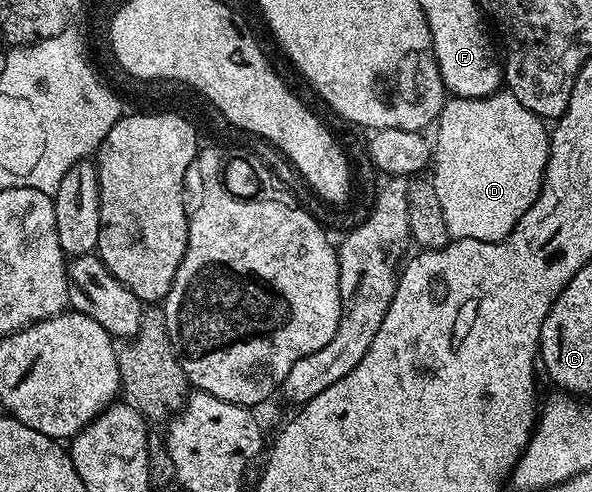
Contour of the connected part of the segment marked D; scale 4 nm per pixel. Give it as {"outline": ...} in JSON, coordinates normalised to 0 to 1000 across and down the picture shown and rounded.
{"outline":[[[845,181],[834,193],[823,193],[816,201],[757,199],[748,211],[740,242],[731,252],[733,266],[731,350],[735,348],[735,356],[731,354],[731,370],[735,374],[735,390],[738,392],[738,409],[745,409],[745,433],[752,441],[757,480],[764,488],[804,486],[821,494],[845,494],[870,463],[873,449],[890,431],[894,417],[900,417],[904,402],[910,398],[910,384],[917,374],[917,352],[924,341],[924,315],[931,309],[926,252],[894,222],[887,222],[887,213],[880,213],[880,205],[873,205],[873,197],[867,197],[861,185]]]}

